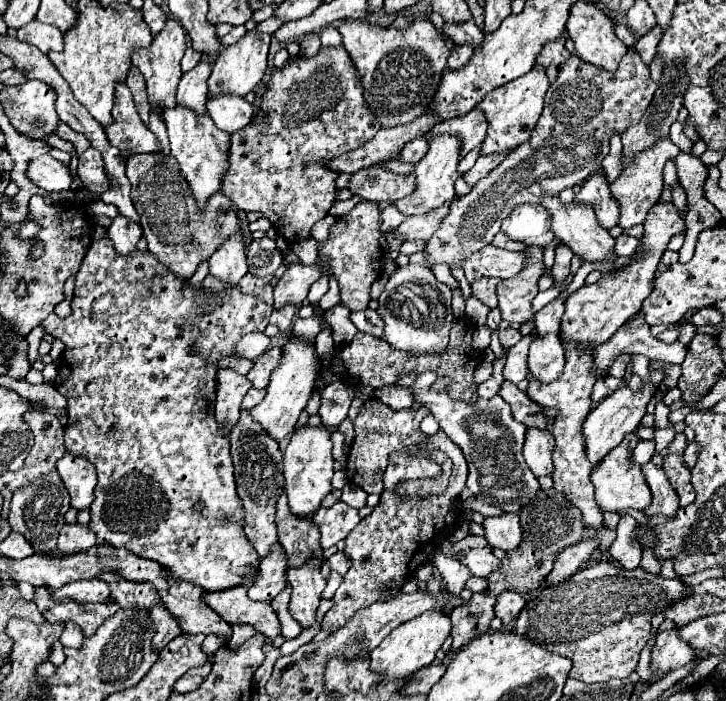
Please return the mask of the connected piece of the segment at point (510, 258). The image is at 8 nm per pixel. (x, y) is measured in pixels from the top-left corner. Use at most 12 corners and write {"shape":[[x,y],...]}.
{"shape":[[493,245],[473,253],[463,271],[469,283],[481,277],[511,279],[525,255]]}

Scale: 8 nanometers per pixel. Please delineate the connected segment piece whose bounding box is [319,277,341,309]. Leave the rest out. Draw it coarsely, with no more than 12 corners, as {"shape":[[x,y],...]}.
{"shape":[[329,278],[329,290],[319,301],[322,309],[341,302],[337,279]]}

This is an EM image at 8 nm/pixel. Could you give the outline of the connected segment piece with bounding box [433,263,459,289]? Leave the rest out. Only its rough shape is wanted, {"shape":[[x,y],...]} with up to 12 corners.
{"shape":[[445,263],[436,265],[433,273],[440,283],[459,289]]}

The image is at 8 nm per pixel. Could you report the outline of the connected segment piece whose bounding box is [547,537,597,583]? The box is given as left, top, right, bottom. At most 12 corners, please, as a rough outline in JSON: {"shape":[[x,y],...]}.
{"shape":[[597,537],[567,547],[547,583],[575,575],[597,549]]}

